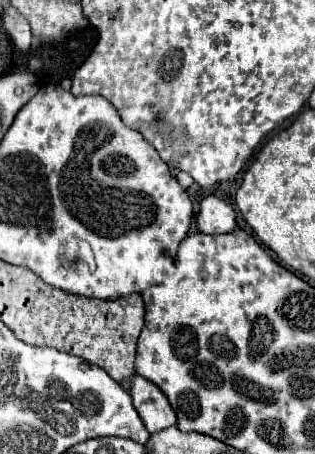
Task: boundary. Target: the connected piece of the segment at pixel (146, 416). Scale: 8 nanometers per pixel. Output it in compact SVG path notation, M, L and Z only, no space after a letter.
M136 376L132 382L132 388L130 388L130 396L136 406L136 412L140 414L142 422L150 434L176 426L176 412L170 406L168 398L162 394L162 390L158 390L158 386L154 386L154 382L150 382L142 376Z

